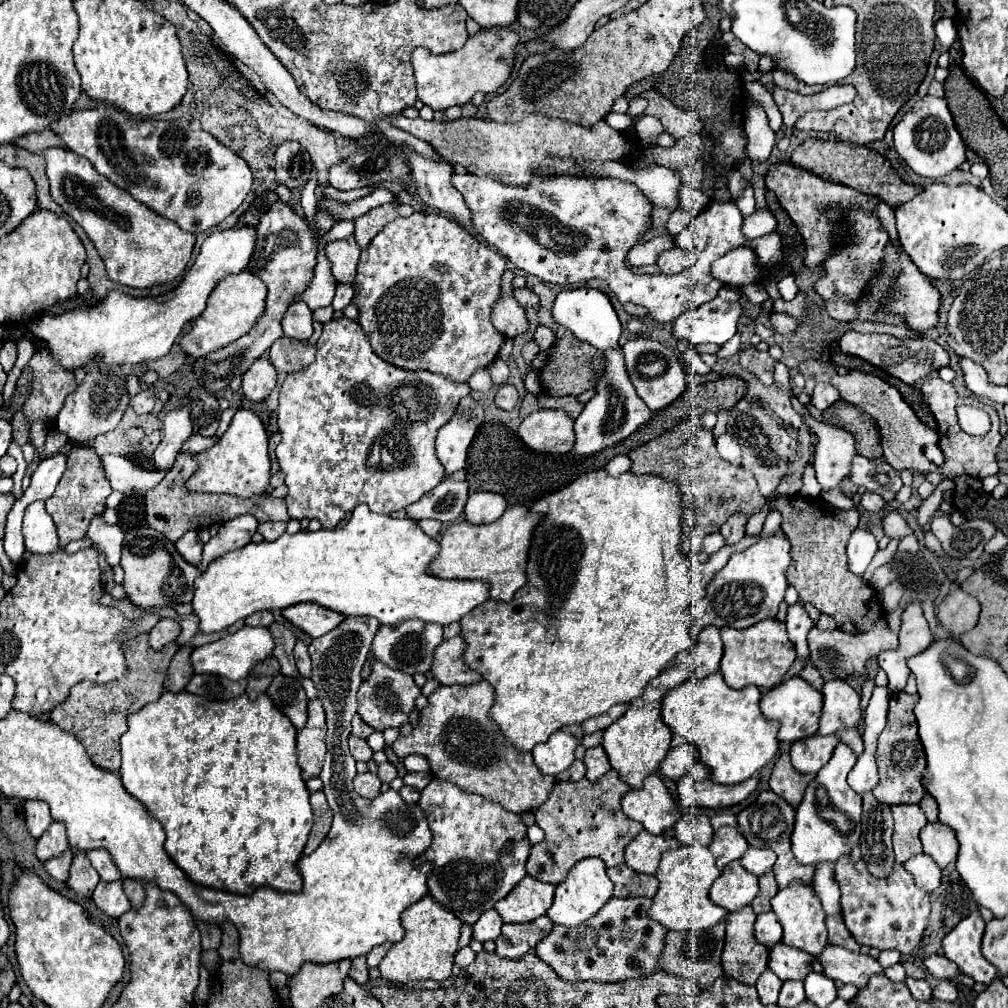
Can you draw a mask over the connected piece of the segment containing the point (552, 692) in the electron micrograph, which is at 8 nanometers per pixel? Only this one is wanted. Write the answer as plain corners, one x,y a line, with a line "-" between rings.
591,470
565,488
547,494
539,500
535,500
529,506
531,512
539,512
541,520
533,530
531,536
531,548
527,558
527,582
521,586
511,602
497,602
487,600
481,606
477,606
473,612
469,612
459,624
461,624
461,638
465,642
463,660
469,668
477,670
493,688
495,688
495,704
489,710
489,718
499,726
501,734
507,738
507,742
517,752
531,752
537,744
547,742
553,732
557,732
563,726
569,724
581,724
589,716
605,714
611,706
621,702
631,702
633,698
641,696
641,690
645,690
647,682
655,678
659,672
669,668
675,660
675,656
683,650
687,650
695,640
689,636
689,604
697,602
699,596
705,594
705,584
715,576
719,568
723,568
729,560
729,554
711,554
707,562
697,562
685,556
679,548
681,540
681,520
683,520
683,508
681,508
681,492
677,484
659,480
659,476
637,476
631,472
625,472
621,476
609,476
603,470

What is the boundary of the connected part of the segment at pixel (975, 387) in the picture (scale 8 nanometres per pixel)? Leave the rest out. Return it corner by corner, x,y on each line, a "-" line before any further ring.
959,356
959,366
961,366
961,378
965,382
965,388
971,390
977,398
987,400
985,388
991,386
991,382
987,380
985,370
979,364
975,364
973,360
965,358
965,356

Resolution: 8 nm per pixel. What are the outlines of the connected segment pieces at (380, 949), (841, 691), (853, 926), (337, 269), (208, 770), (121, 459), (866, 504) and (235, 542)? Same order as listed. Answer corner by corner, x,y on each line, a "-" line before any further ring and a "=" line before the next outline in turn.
385,942
385,944
381,944
381,946
375,946
375,948
367,954
367,966
369,966
369,968
377,966
377,964
381,962
381,958
387,954
387,950
389,950
391,946
393,946
391,942
=
831,678
821,688
823,714
819,734
837,734
841,728
857,728
859,722
859,692
845,680
=
841,856
835,862
835,880
841,890
841,914
845,926
857,940
857,944
873,946
879,950
897,950
901,954
909,954
919,958
933,978
951,980
957,972
957,966
947,960
945,956
925,956
921,950
921,938
927,928
929,918
929,894
915,886
913,876
905,872
903,864
895,862
891,874
885,878
875,878
869,870
865,860
853,862
851,856
=
355,238
333,240
325,246
325,256
331,262
331,272
339,284
353,284
359,260
359,246
=
187,690
183,692
163,692
157,702
149,702
139,712
133,712
129,716
129,730
121,736
121,782
125,790
139,800
147,812
157,818
167,834
167,840
163,844
169,858
187,874
189,880
233,892
233,894
253,894
259,886
271,886
275,890
283,892
299,892
303,888
303,878
297,870
297,860
303,854
303,848
307,844
307,836
313,826
313,812
309,806
311,792
305,786
305,780
301,778
301,768
297,764
297,748
295,748
297,728
291,724
291,720
281,714
275,704
269,700
269,696
259,694
255,700
247,698
247,694
241,694
231,700
213,702
213,700
201,700
201,696
193,696
=
107,454
101,458
101,462
109,476
113,490
119,490
127,496
143,496
147,490
157,486
167,474
167,470
165,472
143,470
139,464
127,460
125,456
117,456
117,454
=
865,492
861,496
861,508
871,512
871,514
877,514
877,512
881,512
885,508
885,502
881,500
881,496
877,496
873,492
=
241,514
225,524
221,524
219,532
203,546
203,560
201,560
199,568
205,572
205,568
219,556
249,544
255,530
257,530
257,520
253,518
253,514

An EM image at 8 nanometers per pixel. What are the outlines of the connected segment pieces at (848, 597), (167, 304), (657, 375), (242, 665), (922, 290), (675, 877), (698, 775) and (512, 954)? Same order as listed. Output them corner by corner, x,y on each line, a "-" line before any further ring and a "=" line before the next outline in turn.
773,494
771,510
781,512
783,522
781,530
791,542
791,564
785,570
787,582
799,592
803,602
813,604
819,612
825,612
837,620
837,628
843,632
869,632
875,628
875,622
881,618
883,610
877,602
873,588
865,586
861,576
853,576
847,570
845,546
859,526
861,512
857,508
839,510
827,504
821,496
817,498
787,498
=
247,226
213,232
203,242
197,260
185,272
181,284
171,292
145,298
109,292
91,308
75,308
57,316
39,316
29,324
29,332
47,346
53,362
67,372
85,368
93,360
101,360
105,366
133,366
139,362
163,358
171,350
187,320
199,318
199,314
207,308
207,298
213,288
227,274
245,270
253,252
255,236
255,228
=
635,338
635,340
629,340
621,346
623,350
623,356
625,356
625,368
627,368
627,374
639,394
639,398
653,410
661,410
665,406
669,406
673,400
677,400
687,384
689,384
689,378
685,374
685,370
681,368
677,356
673,354
671,348
663,346
661,342
655,342
655,340
645,340
645,338
=
243,626
235,634
229,634
221,640
217,640
217,642
195,648
191,660
193,660
195,672
209,672
209,674
225,676
229,680
241,680
241,678
247,678
247,674
251,672
251,668
255,664
269,658
273,654
273,648
275,648
275,640
273,640
273,636
267,628
263,628
263,626
=
899,250
899,254
903,272
897,284
901,286
901,290
895,292
887,308
901,314
909,328
923,334
927,328
937,324
939,292
931,286
929,278
917,270
917,266
907,258
903,250
=
679,846
673,852
665,852
657,870
659,888
653,896
653,906
649,908
649,918
665,926
667,930
705,930
717,924
725,912
719,906
713,906
709,900
709,886
717,880
719,868
713,864
713,854
705,846
=
697,762
693,768
677,782
677,794
679,804
684,809
696,806
701,808
727,808
733,804
743,802
759,784
759,778
745,780
745,784
733,784
733,786
721,786
713,780
709,780
707,768
=
539,916
527,924
503,924
501,934
495,938
495,952
501,958
517,960
535,948
535,944
545,938
553,928
549,916

